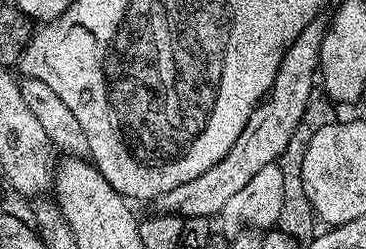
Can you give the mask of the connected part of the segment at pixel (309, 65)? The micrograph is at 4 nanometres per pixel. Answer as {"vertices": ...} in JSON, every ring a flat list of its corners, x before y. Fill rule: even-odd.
{"vertices":[[325,17,314,18,296,36,296,40,288,48,288,52,280,60,280,68,276,72,276,80,272,88,266,93,265,98,258,103,252,112,248,124,244,124,244,132,228,148,228,156,208,172,200,172,196,180,188,180,188,184,180,184,180,188,172,188,172,192,164,192,152,200,152,206,160,214,177,214,179,218,208,218,213,219,221,215,224,204,260,172,260,168,268,168,279,161,278,157,290,146,306,109,310,106,310,97,314,94,314,78,320,74,320,50,324,44,324,36,328,22]]}

